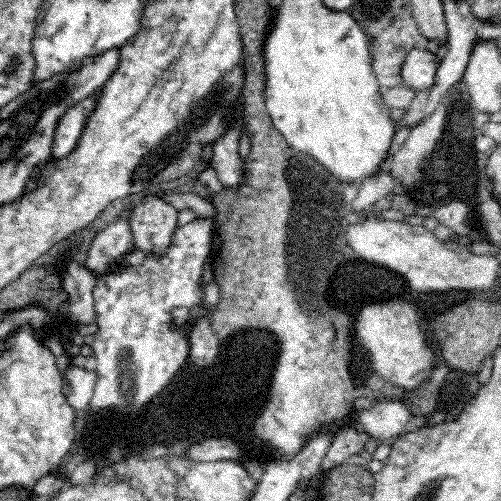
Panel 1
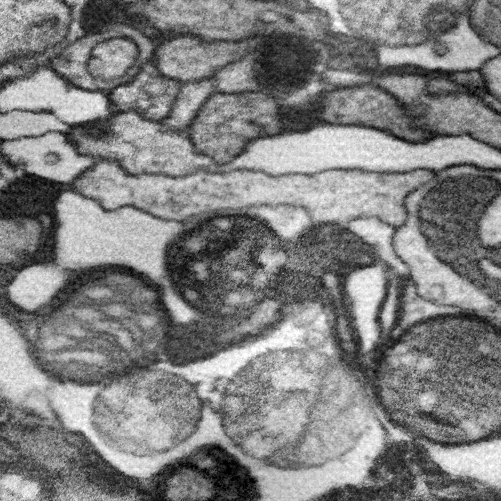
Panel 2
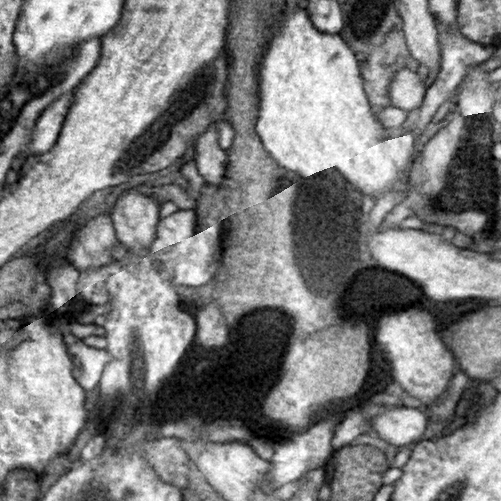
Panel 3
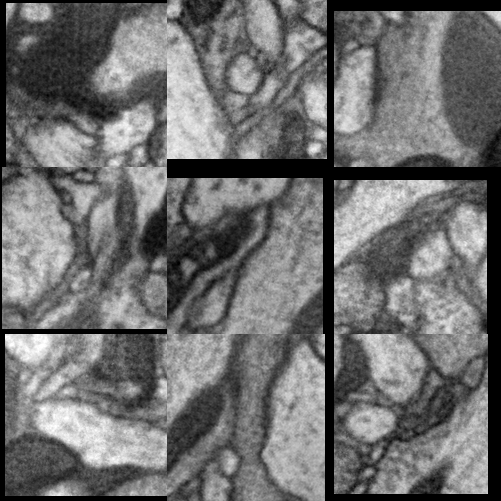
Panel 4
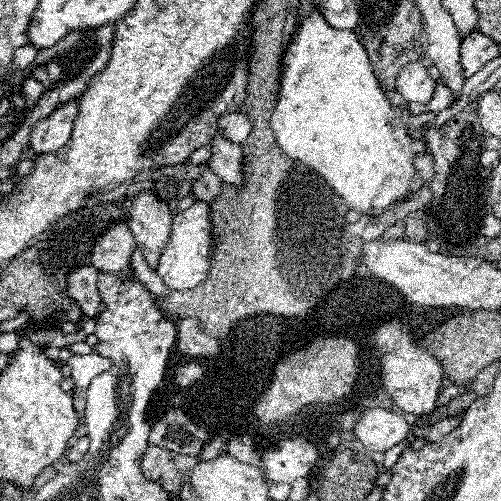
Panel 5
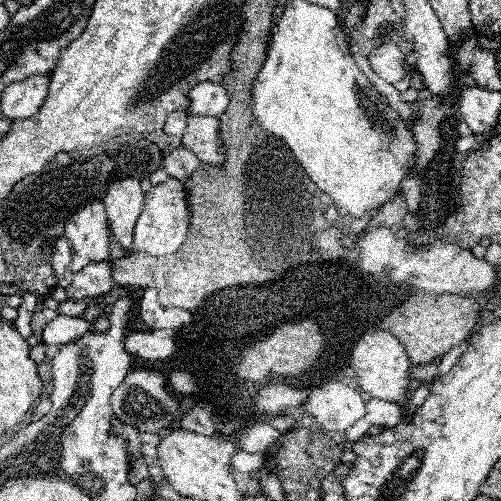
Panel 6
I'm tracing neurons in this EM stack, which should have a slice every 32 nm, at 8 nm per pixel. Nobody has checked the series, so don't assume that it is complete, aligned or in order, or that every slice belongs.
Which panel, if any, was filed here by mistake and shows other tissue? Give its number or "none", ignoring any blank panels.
2

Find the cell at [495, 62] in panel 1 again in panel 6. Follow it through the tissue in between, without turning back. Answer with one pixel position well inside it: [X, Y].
[480, 109]

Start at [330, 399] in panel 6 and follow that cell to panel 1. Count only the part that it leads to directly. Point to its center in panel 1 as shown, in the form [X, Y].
[386, 421]

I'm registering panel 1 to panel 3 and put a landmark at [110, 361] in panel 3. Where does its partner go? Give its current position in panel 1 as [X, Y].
[101, 381]

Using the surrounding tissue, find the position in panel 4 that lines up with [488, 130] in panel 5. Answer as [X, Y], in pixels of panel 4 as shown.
[314, 121]

